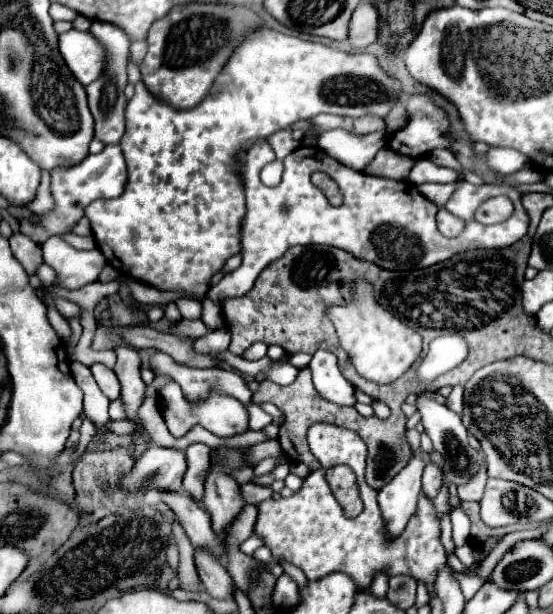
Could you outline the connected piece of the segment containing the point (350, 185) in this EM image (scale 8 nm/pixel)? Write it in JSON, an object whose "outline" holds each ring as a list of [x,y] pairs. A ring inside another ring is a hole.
{"outline":[[[256,142],[244,162],[244,188],[246,188],[246,216],[242,224],[242,266],[234,272],[226,274],[218,284],[212,286],[208,298],[214,302],[222,302],[230,296],[246,294],[258,274],[278,258],[286,254],[292,246],[306,244],[324,244],[346,250],[358,260],[374,262],[386,270],[414,270],[428,268],[442,260],[448,260],[454,254],[472,250],[472,248],[508,248],[527,234],[529,217],[522,206],[520,192],[512,188],[498,188],[494,196],[508,196],[514,204],[514,212],[508,220],[484,226],[474,220],[474,212],[478,206],[488,200],[489,186],[495,184],[473,185],[465,180],[458,181],[452,198],[446,202],[446,210],[464,220],[464,232],[456,238],[446,238],[436,228],[436,212],[438,208],[424,198],[416,186],[410,182],[388,180],[380,176],[362,174],[350,170],[326,156],[326,152],[318,146],[300,146],[292,154],[284,158],[284,174],[282,182],[274,188],[268,188],[260,182],[260,170],[274,160],[274,150],[268,142]],[[310,172],[328,172],[330,178],[338,184],[344,204],[334,208],[324,192],[310,182]]]}

